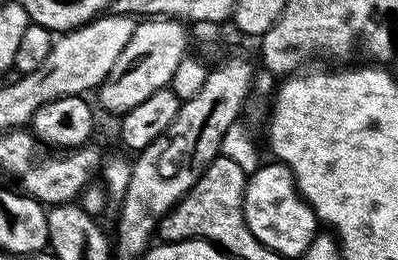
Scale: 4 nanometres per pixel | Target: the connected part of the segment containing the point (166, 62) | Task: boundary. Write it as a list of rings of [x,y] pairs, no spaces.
[[[155,16],[153,19],[142,19],[135,24],[132,31],[132,39],[128,39],[128,47],[120,51],[120,59],[116,59],[116,64],[112,66],[112,71],[102,81],[96,90],[98,96],[97,104],[107,109],[110,113],[121,115],[128,112],[136,103],[144,103],[148,95],[156,95],[156,91],[169,86],[172,75],[176,75],[176,66],[180,64],[180,59],[188,55],[186,44],[190,37],[186,34],[187,27],[181,20],[171,19],[169,17]]]

